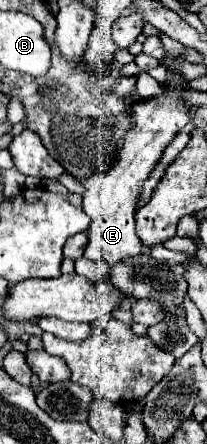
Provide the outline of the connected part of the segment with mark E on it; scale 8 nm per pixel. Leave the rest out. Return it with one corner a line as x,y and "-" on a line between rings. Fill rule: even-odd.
169,68
169,82
165,84
165,94
161,98
151,98
137,102
131,110
133,128
125,134
119,150
119,158
113,168
103,176
93,176
85,180
87,192
83,194
83,212
91,218
89,244
85,248
85,258
105,260
109,266
135,256
143,250
141,240
135,234
135,204
143,182
149,172
161,160
165,146
175,138
175,134
191,120
189,106
181,100
179,84
183,78

